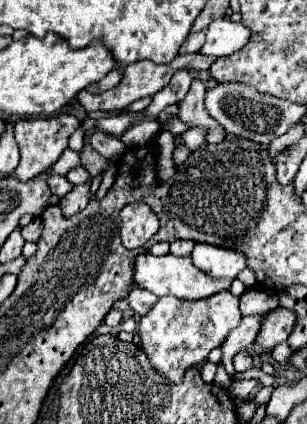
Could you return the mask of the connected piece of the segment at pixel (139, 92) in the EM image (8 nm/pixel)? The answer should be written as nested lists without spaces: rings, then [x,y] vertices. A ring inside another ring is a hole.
[[[185,54],[185,56],[175,56],[169,64],[155,64],[155,62],[135,62],[131,66],[127,66],[123,70],[123,82],[119,86],[115,86],[113,90],[101,92],[101,94],[91,94],[87,90],[81,90],[77,94],[77,102],[89,112],[89,110],[101,110],[101,112],[113,112],[113,110],[125,110],[131,102],[145,98],[145,96],[153,96],[157,94],[163,86],[169,84],[169,78],[181,70],[181,68],[195,68],[195,70],[209,70],[211,64],[215,62],[215,58],[207,58],[203,54]]]

